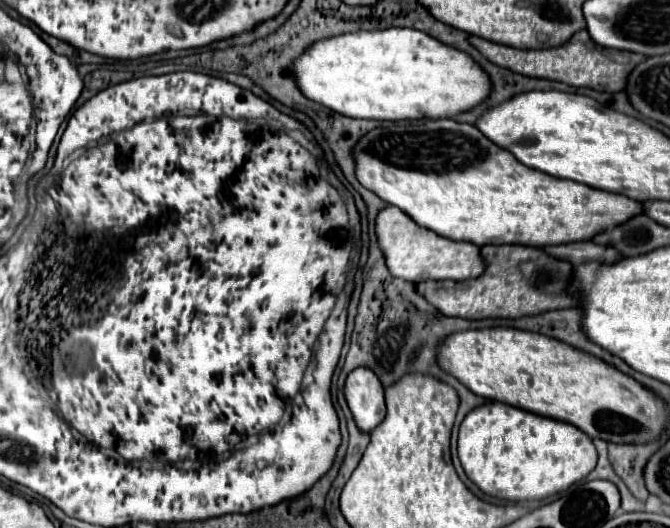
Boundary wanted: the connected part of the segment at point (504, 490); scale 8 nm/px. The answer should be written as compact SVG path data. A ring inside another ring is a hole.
M487 402L483 406L477 406L471 410L459 428L459 460L463 464L463 470L467 472L469 480L477 484L479 490L483 490L489 496L501 498L501 500L543 500L553 494L559 494L567 490L571 484L583 480L597 462L597 450L591 442L591 438L575 428L573 424L551 420L545 416L537 416L533 412L525 412L521 408L501 404L501 402Z

